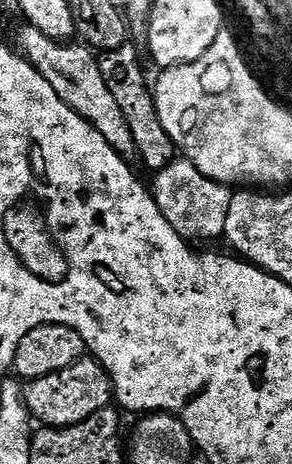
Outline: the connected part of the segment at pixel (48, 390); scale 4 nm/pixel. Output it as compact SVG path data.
M85 356L61 372L30 379L22 387L22 402L30 417L35 420L40 418L44 427L76 426L89 420L99 410L106 410L112 405L111 377L94 357Z

